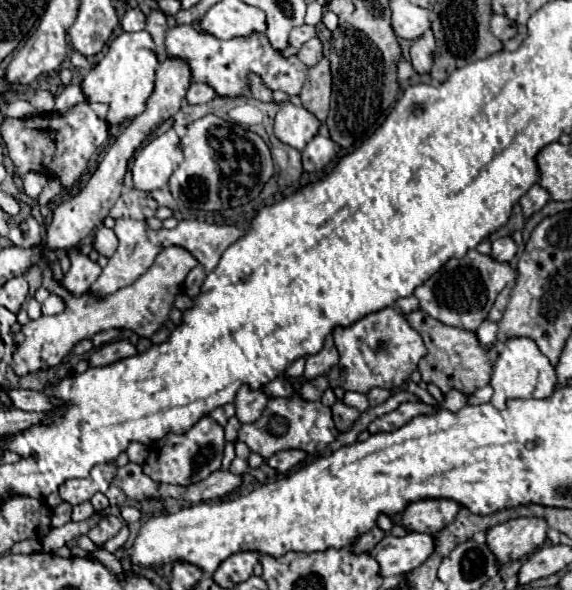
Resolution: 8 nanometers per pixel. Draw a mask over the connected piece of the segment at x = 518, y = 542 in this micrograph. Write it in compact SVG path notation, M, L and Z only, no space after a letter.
M516 518L496 524L488 530L486 542L496 554L498 562L518 560L538 550L548 538L548 524L544 518Z

